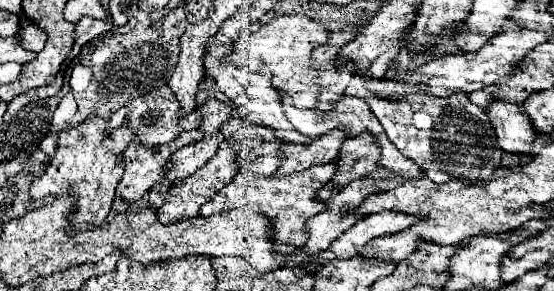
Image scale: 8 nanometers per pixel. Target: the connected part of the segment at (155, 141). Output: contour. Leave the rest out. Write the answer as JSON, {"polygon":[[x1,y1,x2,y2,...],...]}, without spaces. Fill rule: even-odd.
{"polygon":[[165,85,159,91,151,91,151,95,141,95,141,99,135,99,135,103,131,103,131,107,123,107,121,119,109,119,105,133,111,135,117,127,125,123,133,131,135,141,141,143,143,147,157,147,177,139,179,135,167,135,163,115,157,113,159,95,161,95,161,107,179,109,179,103,175,103,175,97,171,95,171,91,167,91]]}

